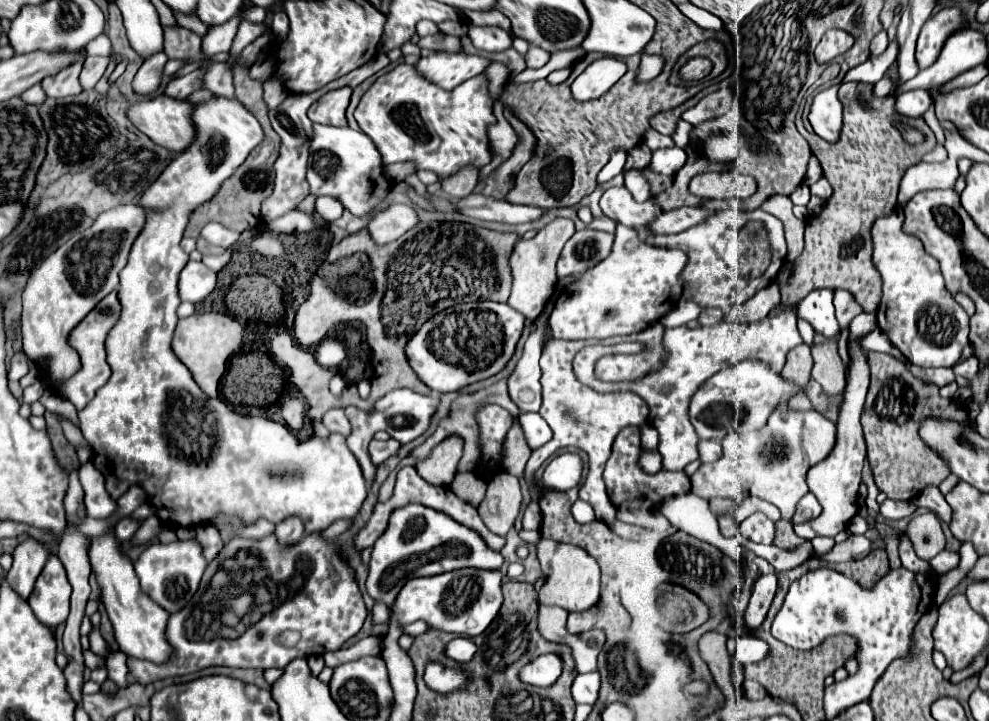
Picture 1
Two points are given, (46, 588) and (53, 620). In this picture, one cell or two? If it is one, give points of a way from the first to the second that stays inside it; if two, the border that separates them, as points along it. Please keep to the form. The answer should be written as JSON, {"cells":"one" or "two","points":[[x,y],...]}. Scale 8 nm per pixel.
{"cells":"one","points":[[50,617]]}

